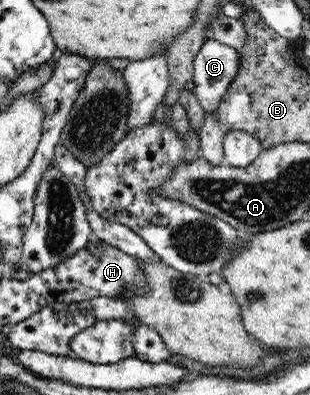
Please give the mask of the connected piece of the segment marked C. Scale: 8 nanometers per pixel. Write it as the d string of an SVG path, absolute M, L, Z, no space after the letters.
M207 39L196 52L193 61L194 93L205 114L215 113L235 76L239 72L238 51Z

